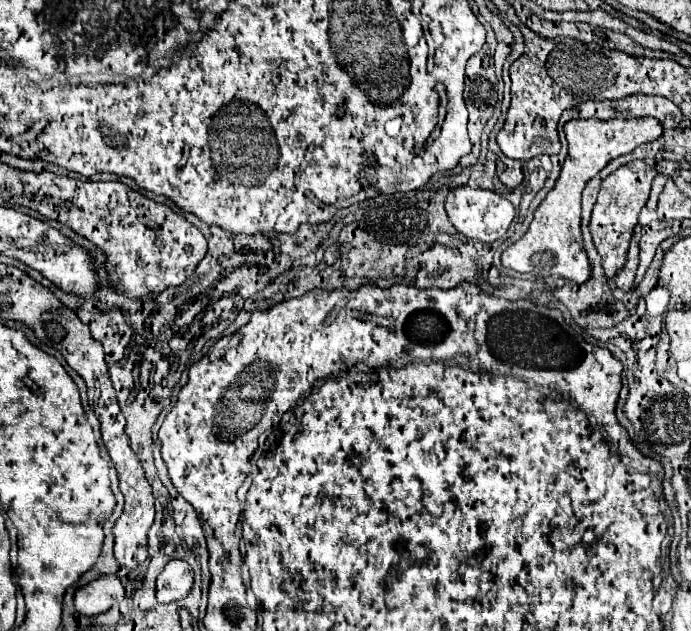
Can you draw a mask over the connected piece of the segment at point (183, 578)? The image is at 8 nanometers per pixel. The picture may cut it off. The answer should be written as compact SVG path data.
M171 560L157 576L157 600L161 604L177 602L193 588L193 570L185 560Z

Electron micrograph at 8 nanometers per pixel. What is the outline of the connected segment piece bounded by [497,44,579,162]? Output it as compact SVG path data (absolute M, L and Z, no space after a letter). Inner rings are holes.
M543 44L525 48L525 52L511 64L511 106L503 130L497 134L497 144L503 154L521 162L541 154L557 154L561 148L557 136L559 116L563 110L579 104L579 100L575 100L575 92L555 88L555 80L551 80L551 76L547 76L547 68L543 68L543 52L539 52L539 48L543 48Z

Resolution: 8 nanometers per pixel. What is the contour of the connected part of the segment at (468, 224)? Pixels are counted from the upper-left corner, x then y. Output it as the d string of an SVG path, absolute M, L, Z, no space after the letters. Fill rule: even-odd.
M457 186L453 188L445 198L445 210L449 216L449 222L467 238L489 244L505 236L509 224L515 218L515 208L509 200L497 196L495 192L473 188L473 186Z

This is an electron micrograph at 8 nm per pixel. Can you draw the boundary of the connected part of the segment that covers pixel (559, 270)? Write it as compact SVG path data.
M615 118L615 120L605 120L605 122L601 122L601 120L569 120L563 128L565 128L567 144L569 144L569 154L563 162L561 174L559 174L553 190L537 206L527 234L501 254L501 264L509 270L519 272L519 274L533 274L537 278L559 276L559 278L583 284L589 278L589 262L587 262L587 254L583 252L583 244L581 244L581 192L583 192L585 184L593 176L597 176L611 160L615 160L623 154L629 154L631 150L635 150L641 144L657 140L663 130L655 118L629 118L629 120Z

